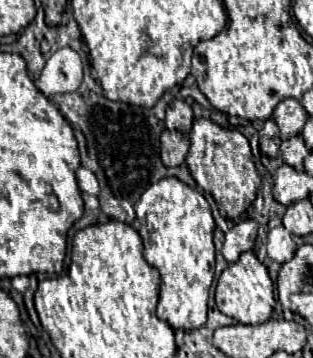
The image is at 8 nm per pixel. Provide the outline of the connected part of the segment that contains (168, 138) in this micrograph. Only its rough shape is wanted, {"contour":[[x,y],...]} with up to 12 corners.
{"contour":[[162,132],[160,156],[166,166],[184,164],[190,140]]}

